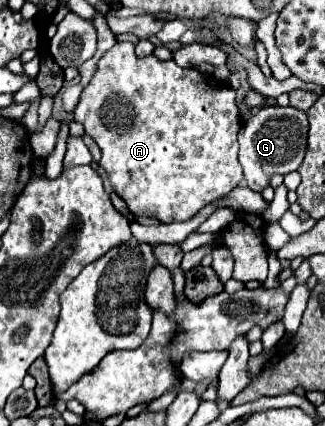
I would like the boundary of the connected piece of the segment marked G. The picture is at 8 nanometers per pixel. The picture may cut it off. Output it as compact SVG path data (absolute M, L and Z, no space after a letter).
M291 105L265 107L259 111L259 115L255 115L255 119L249 119L249 123L245 123L239 131L239 163L243 165L247 187L253 191L263 191L263 187L269 185L269 177L273 173L285 175L289 171L295 171L303 161L307 149L307 131L307 113Z

